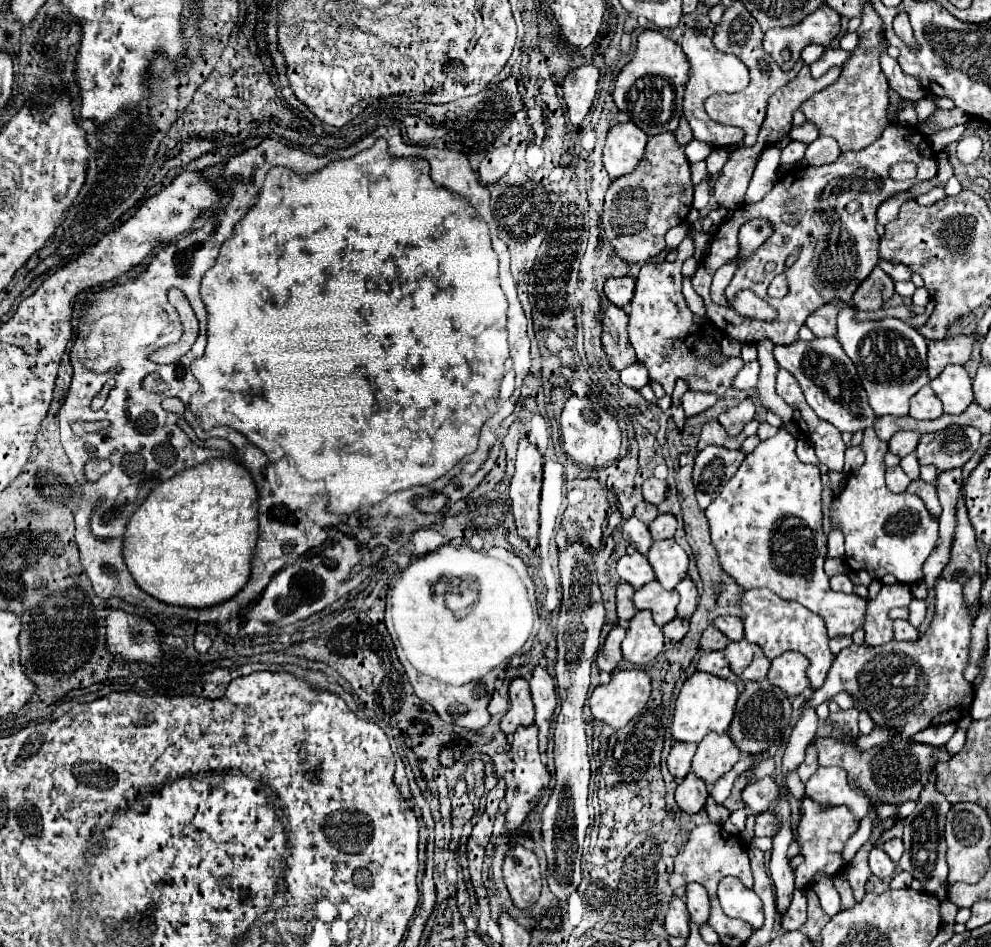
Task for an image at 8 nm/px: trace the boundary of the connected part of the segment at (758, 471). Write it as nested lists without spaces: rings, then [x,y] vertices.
[[[779,427],[779,433],[755,447],[737,469],[737,473],[723,487],[719,497],[707,507],[705,517],[709,521],[711,543],[717,551],[719,565],[735,579],[743,589],[767,587],[787,601],[797,601],[809,611],[821,615],[829,629],[829,639],[851,635],[863,625],[867,601],[857,595],[845,595],[829,589],[827,575],[823,571],[827,555],[827,535],[821,527],[821,479],[815,465],[799,463],[795,455],[795,437]]]

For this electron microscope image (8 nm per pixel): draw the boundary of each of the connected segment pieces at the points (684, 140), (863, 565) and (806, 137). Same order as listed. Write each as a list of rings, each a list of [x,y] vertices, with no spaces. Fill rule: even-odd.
[[[681,117],[681,121],[679,121],[679,127],[675,131],[675,139],[677,139],[679,145],[687,145],[693,139],[693,131],[691,131],[691,127],[689,127],[685,117]]]
[[[869,427],[865,431],[861,447],[867,455],[865,463],[857,471],[853,471],[847,476],[845,489],[837,497],[833,497],[833,503],[831,503],[831,523],[833,523],[833,527],[841,529],[845,535],[845,561],[853,571],[863,569],[875,581],[879,581],[885,575],[895,575],[897,581],[903,581],[907,585],[919,583],[923,579],[923,563],[937,545],[939,525],[935,519],[931,519],[931,515],[927,513],[927,509],[919,497],[915,497],[911,493],[897,495],[885,487],[883,455],[887,453],[887,443],[875,435],[873,427]]]
[[[805,121],[801,127],[793,127],[791,131],[789,131],[789,135],[791,135],[791,139],[793,141],[803,141],[803,143],[813,143],[819,135],[821,135],[821,131],[813,125],[813,123],[809,123],[809,121]]]

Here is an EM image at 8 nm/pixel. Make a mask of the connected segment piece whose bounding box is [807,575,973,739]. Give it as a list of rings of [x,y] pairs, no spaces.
[[[941,575],[935,587],[935,619],[923,637],[919,637],[915,643],[889,641],[877,647],[851,645],[843,649],[835,657],[827,681],[811,695],[811,699],[807,699],[807,705],[815,709],[833,695],[847,691],[859,701],[859,707],[871,713],[871,719],[877,725],[903,725],[903,731],[897,735],[899,739],[909,739],[917,731],[947,721],[957,723],[959,717],[963,717],[963,699],[969,695],[967,711],[973,701],[973,687],[963,677],[969,655],[973,615],[963,605],[961,595],[961,583]]]

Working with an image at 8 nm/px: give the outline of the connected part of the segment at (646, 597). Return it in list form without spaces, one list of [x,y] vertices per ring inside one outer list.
[[[659,581],[647,583],[643,589],[637,589],[633,595],[633,603],[637,609],[649,609],[653,613],[653,619],[659,627],[669,623],[671,619],[677,617],[677,603],[679,603],[679,593],[677,591],[667,591],[659,585]]]

